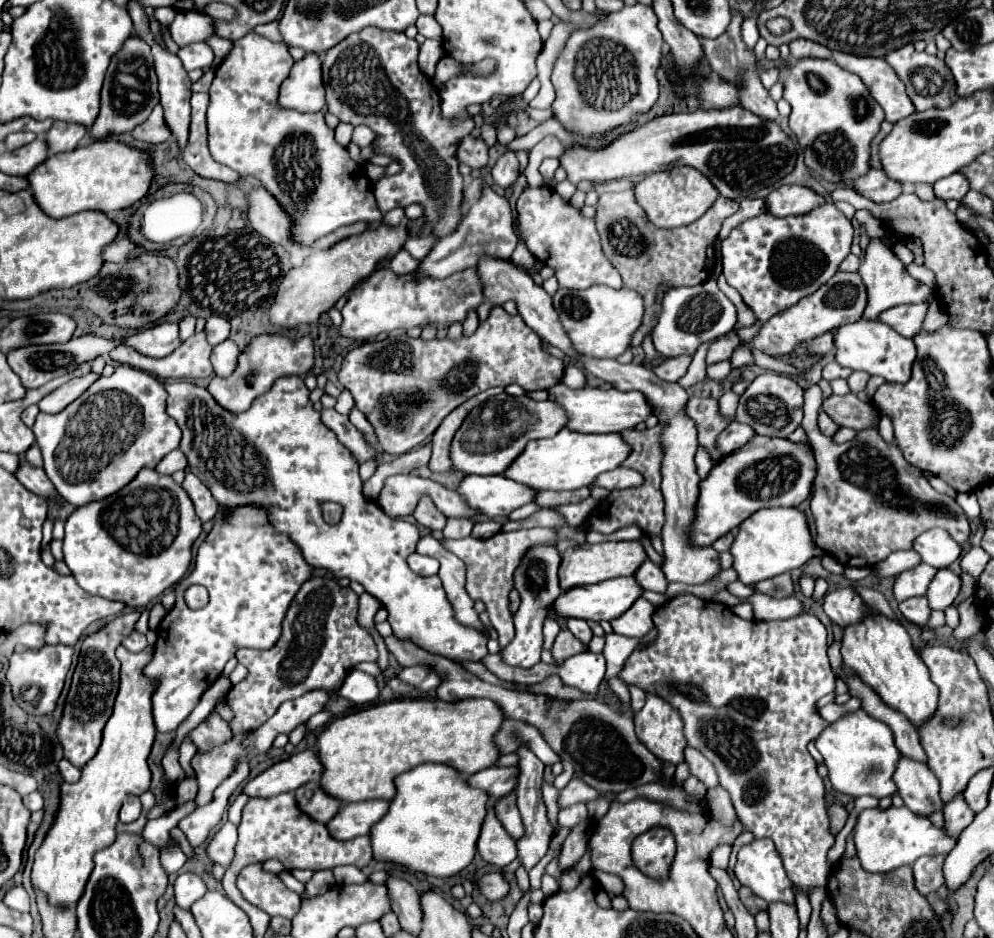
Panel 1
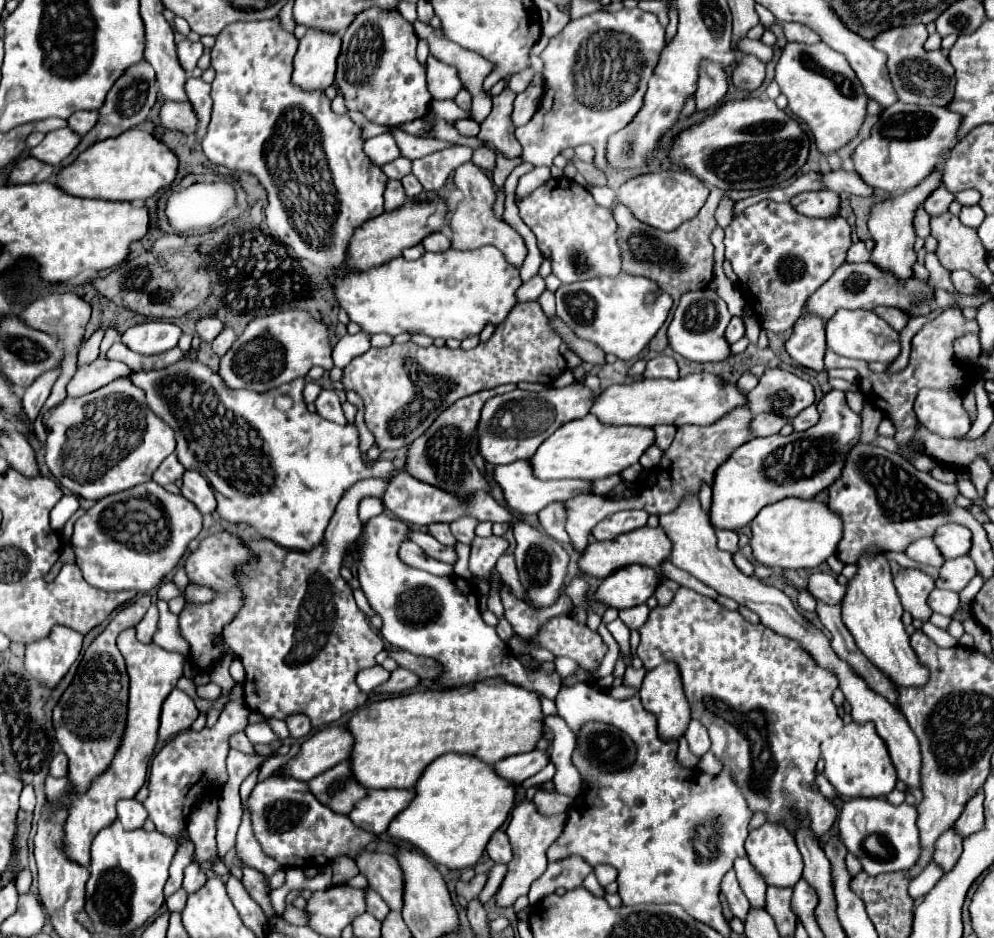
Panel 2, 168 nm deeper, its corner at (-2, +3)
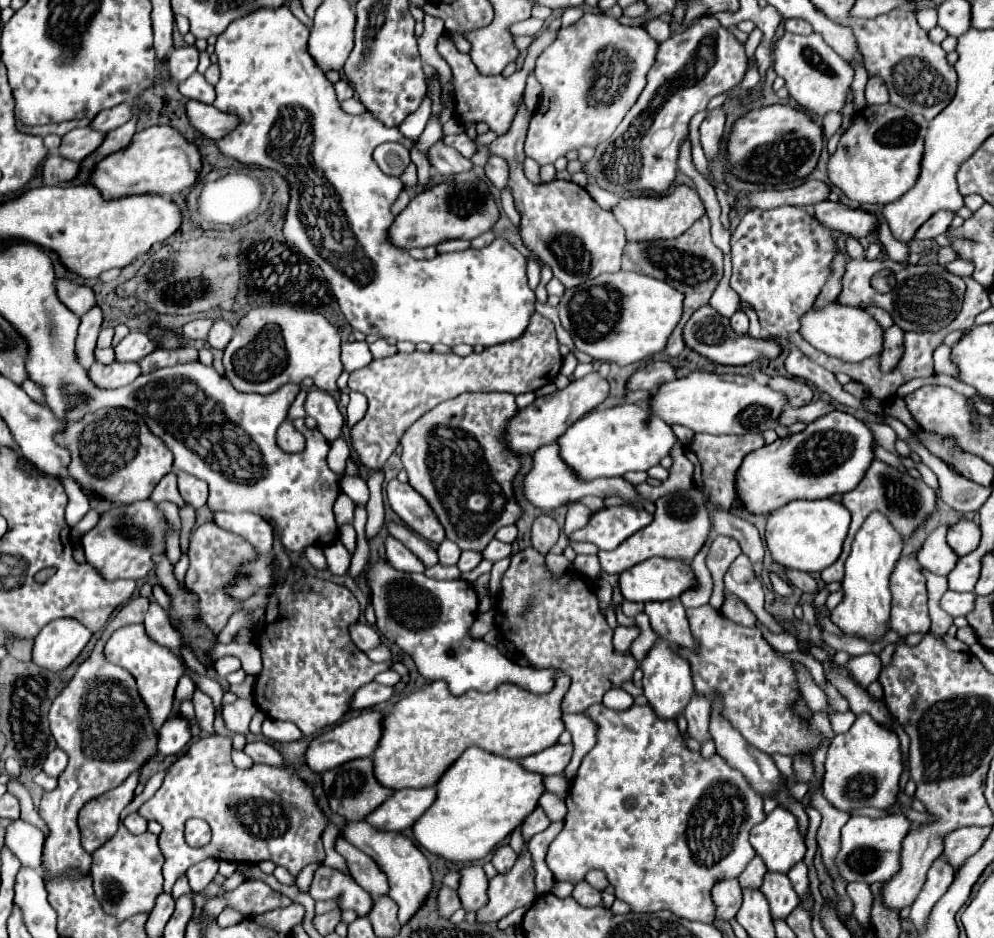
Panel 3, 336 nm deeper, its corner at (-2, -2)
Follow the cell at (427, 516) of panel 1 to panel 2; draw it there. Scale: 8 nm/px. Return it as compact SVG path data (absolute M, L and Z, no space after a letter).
M441 523L429 525L429 533L431 533L437 541L441 541L443 545L447 545L447 547L455 547L455 545L457 545L457 539L451 535L449 525L441 525Z

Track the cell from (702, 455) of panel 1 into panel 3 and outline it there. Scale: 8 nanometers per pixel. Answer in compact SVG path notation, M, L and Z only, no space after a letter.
M711 530L707 542L705 542L703 548L693 558L693 562L691 562L691 568L693 568L697 586L691 588L691 590L685 590L685 592L681 594L681 602L683 602L685 608L695 608L695 606L707 604L709 598L711 598L711 592L713 592L713 578L711 578L709 568L707 568L706 556L713 538L715 538L715 532Z

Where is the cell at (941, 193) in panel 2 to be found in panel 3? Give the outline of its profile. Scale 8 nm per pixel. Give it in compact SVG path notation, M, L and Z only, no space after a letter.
M939 210L935 212L919 230L917 230L917 238L935 238L939 234L943 234L949 226L951 226L951 220L953 220L953 212L949 210Z

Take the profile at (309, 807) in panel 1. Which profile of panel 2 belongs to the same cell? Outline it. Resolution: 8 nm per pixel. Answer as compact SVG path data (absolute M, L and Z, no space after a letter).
M343 761L333 769L317 775L309 781L309 789L323 805L341 815L349 815L355 803L367 795L367 789L357 783L351 771L351 761Z

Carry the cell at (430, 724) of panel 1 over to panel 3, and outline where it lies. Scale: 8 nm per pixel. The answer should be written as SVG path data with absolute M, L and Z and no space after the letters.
M563 672L555 678L555 690L541 696L511 684L503 684L489 694L469 690L453 696L445 682L433 682L385 710L381 722L383 734L371 758L375 778L391 790L435 786L443 770L451 766L451 760L459 758L469 746L509 760L537 754L553 746L565 730L561 722L561 700L567 686L569 678Z

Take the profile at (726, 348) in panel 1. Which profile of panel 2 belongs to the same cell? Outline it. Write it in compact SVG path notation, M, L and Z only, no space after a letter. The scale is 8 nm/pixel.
M733 317L731 323L729 323L729 327L727 327L727 331L725 331L725 339L727 339L729 343L735 343L735 341L739 341L743 335L745 335L743 319L741 319L741 317Z

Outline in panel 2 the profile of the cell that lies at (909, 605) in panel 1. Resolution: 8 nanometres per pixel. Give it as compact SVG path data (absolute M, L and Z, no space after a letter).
M933 589L931 595L929 595L929 607L935 613L941 613L941 615L949 615L951 617L961 607L961 601L959 601L959 595L955 591Z

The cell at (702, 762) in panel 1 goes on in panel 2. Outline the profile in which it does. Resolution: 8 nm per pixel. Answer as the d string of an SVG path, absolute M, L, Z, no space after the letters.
M691 719L687 731L685 731L685 737L689 741L689 747L691 751L697 755L697 757L703 757L709 747L711 747L711 741L709 741L709 733L705 729L705 725L701 725L701 721L695 721Z

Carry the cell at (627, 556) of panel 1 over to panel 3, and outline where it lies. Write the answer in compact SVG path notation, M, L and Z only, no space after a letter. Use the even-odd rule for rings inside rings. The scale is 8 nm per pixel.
M695 488L683 490L683 492L673 492L669 496L663 496L657 500L657 510L655 510L655 520L639 530L635 536L629 536L627 542L621 542L615 550L611 552L599 552L599 564L601 570L607 574L621 574L627 568L649 560L653 556L661 558L677 558L677 560L693 560L693 556L701 550L705 544L709 530L711 530L711 518L709 512L703 506L703 494ZM675 496L675 498L669 498ZM681 496L681 498L677 498Z

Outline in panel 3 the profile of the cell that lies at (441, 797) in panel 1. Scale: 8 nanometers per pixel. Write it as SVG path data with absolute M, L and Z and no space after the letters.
M467 748L439 778L437 798L413 824L415 840L435 856L453 864L485 858L529 816L543 794L543 776L527 772L517 760L507 760L481 748Z

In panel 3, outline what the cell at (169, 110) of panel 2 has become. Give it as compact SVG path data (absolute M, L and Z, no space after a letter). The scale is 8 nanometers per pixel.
M187 102L185 106L189 124L207 138L221 138L223 134L227 134L227 130L231 130L231 126L235 126L235 118L231 118L229 114L221 114L219 110L215 110L215 106L207 106L201 102Z

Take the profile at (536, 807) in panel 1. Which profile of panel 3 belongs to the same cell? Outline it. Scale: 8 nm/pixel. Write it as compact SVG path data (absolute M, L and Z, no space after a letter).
M525 848L507 874L497 874L489 882L489 902L477 912L477 922L499 922L515 908L529 908L535 898L535 870L529 850Z

